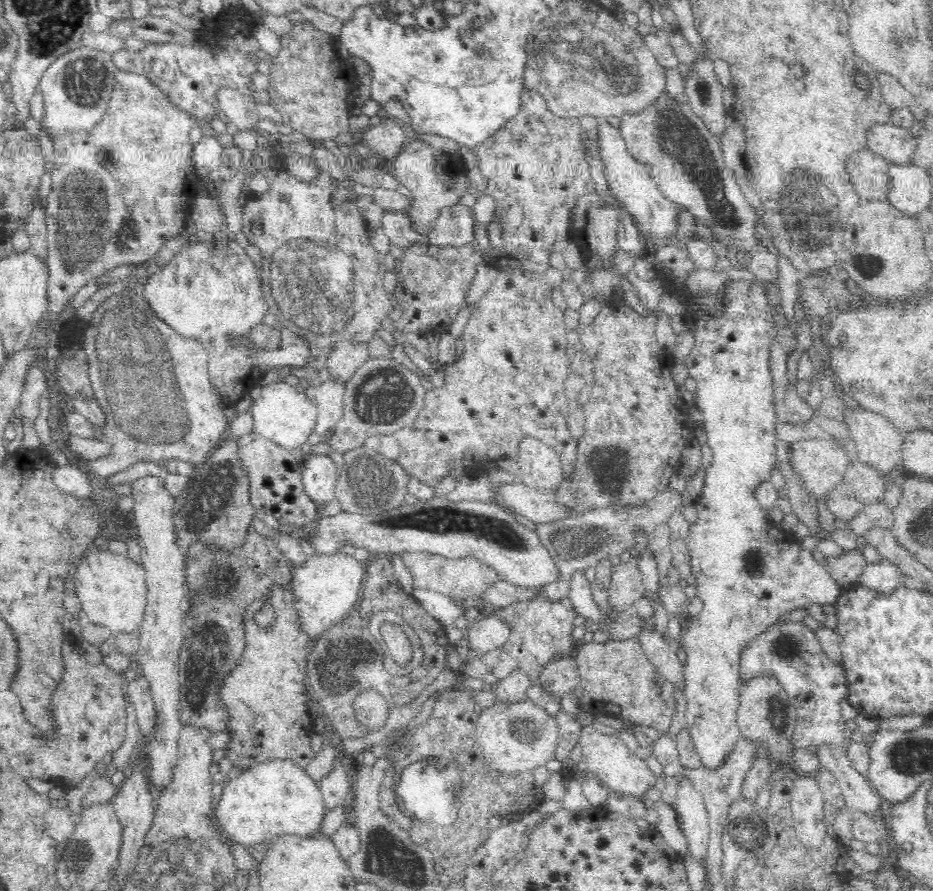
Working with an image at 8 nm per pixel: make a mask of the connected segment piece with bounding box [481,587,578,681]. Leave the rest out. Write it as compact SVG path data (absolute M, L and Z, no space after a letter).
M537 587L533 597L528 600L517 601L502 608L500 612L495 612L494 609L492 613L494 616L504 617L512 630L506 643L481 654L487 672L499 681L514 670L521 670L530 679L539 679L546 663L558 657L573 655L575 644L571 634L578 614L574 612L568 596L555 601L548 598L544 588Z

